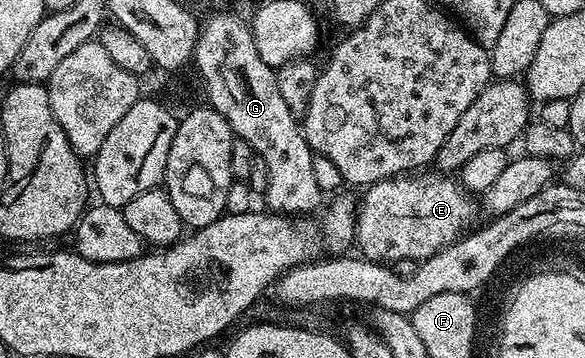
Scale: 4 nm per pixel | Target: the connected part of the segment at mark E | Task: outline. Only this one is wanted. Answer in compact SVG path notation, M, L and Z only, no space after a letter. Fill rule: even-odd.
M432 173L421 179L417 176L385 178L362 193L365 195L361 202L359 198L355 235L355 246L361 249L358 250L360 257L382 264L402 259L418 263L456 242L474 225L477 210L479 214L478 203L477 206L473 203L476 202L474 195L456 177Z

